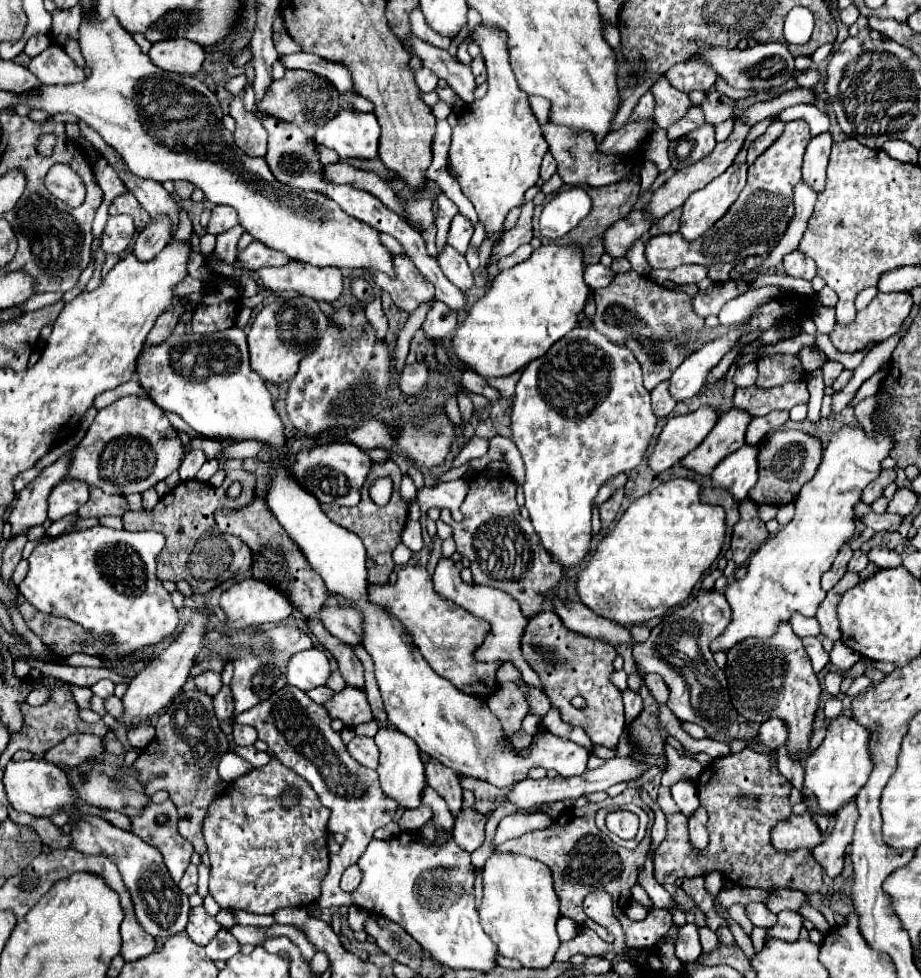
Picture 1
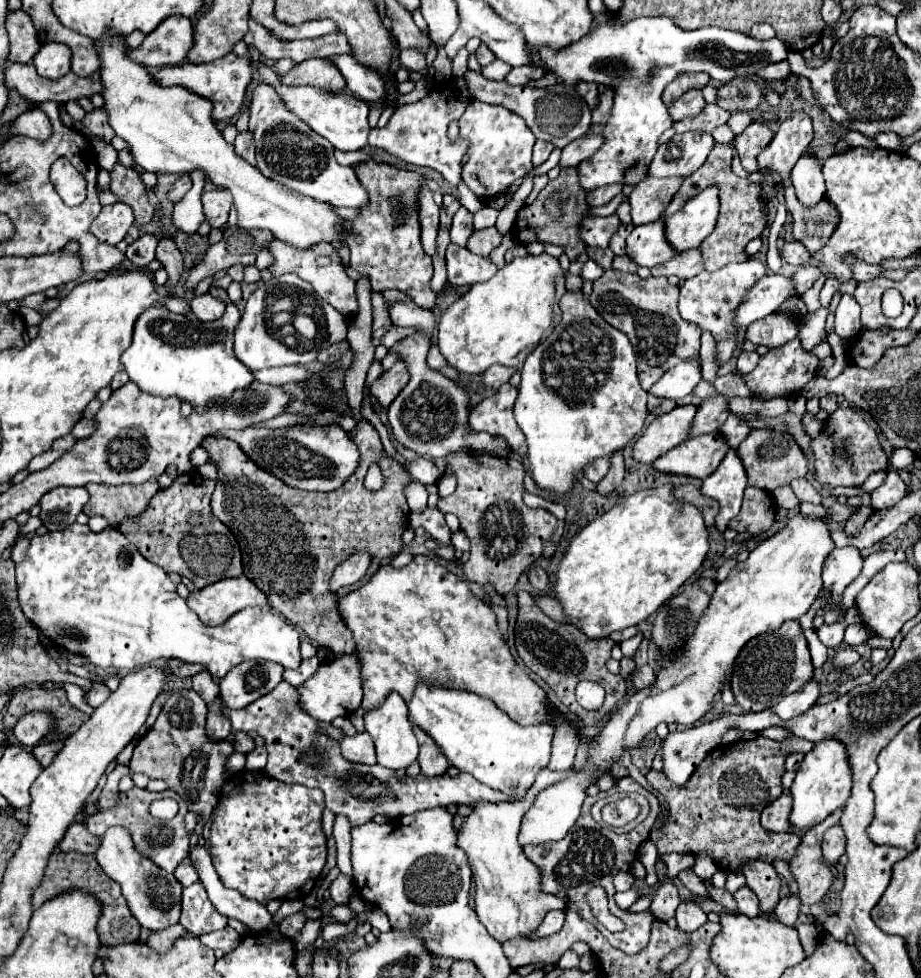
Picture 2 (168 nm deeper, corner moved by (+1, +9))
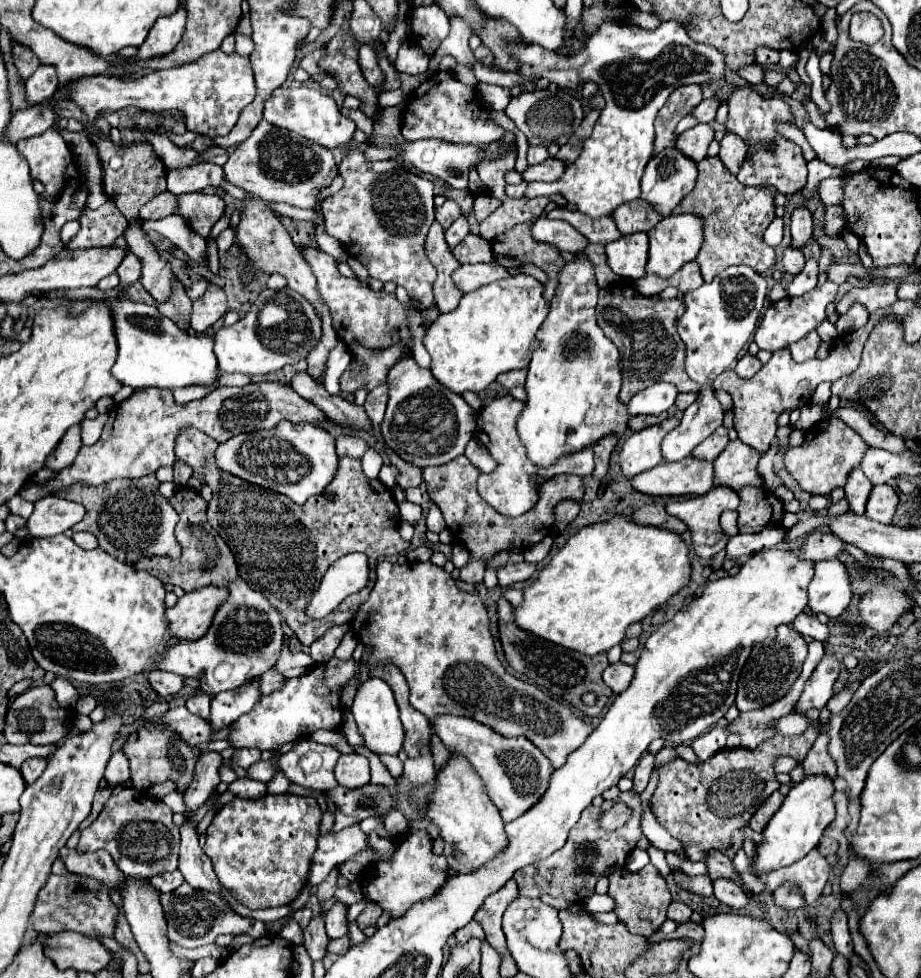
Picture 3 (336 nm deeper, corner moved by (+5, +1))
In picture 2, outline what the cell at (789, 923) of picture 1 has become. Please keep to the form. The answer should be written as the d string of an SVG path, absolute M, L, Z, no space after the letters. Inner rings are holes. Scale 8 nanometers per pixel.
M796 894L784 896L784 898L780 898L780 902L776 906L776 918L786 926L794 926L796 916L798 916L798 908L800 908L800 898Z

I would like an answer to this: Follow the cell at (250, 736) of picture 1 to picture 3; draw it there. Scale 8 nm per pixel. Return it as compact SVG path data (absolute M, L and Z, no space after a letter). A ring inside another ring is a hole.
M236 748L234 756L232 756L232 762L238 764L240 768L248 768L258 760L260 760L260 750L256 750L256 748Z

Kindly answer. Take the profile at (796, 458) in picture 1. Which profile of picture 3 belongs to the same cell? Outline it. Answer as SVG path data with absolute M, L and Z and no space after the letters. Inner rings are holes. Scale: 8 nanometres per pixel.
M740 440L728 442L720 458L714 460L714 484L730 486L732 490L740 490L744 486L764 488L764 480L756 468L758 460L760 454L752 446Z

